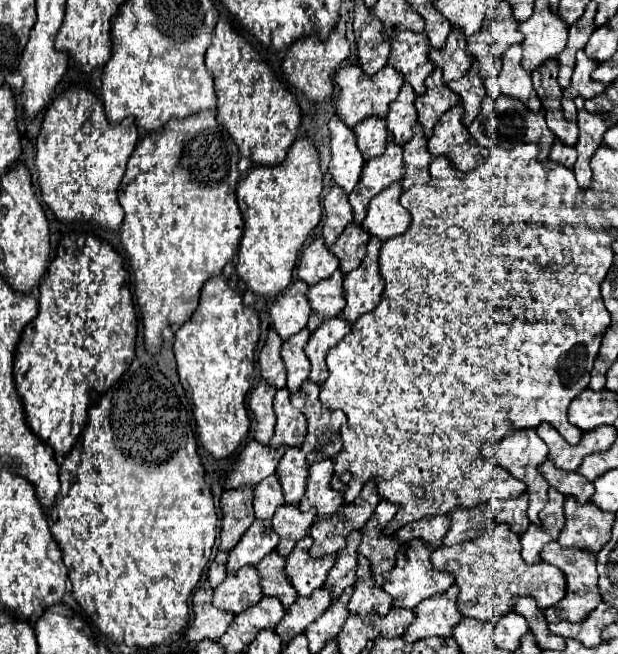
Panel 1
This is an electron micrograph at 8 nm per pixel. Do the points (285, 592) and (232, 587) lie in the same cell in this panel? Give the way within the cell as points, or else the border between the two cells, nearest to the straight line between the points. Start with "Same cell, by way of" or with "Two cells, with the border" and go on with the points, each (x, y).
Two cells, with the border (256, 566), (258, 568), (258, 571), (260, 572), (263, 596)

